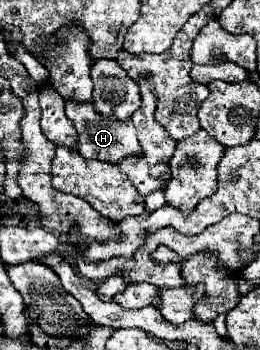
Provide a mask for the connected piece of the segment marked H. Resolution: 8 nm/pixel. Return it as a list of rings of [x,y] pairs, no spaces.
[[[65,102],[65,114],[75,124],[77,142],[79,142],[79,154],[83,158],[93,158],[93,160],[117,164],[117,162],[121,162],[125,158],[141,154],[141,144],[137,140],[137,132],[135,132],[135,126],[133,126],[131,120],[121,122],[117,118],[97,114],[97,110],[93,108],[91,102],[85,102],[85,104]]]

